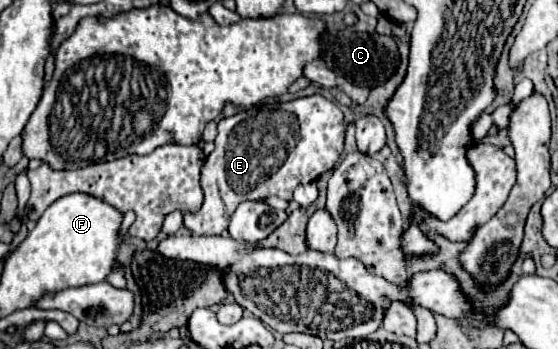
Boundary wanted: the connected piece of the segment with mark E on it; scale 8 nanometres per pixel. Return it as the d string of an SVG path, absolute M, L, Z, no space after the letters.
M314 94L306 98L298 98L294 102L284 102L276 106L264 104L250 110L242 110L230 118L222 118L218 122L218 136L214 140L216 148L208 156L206 164L202 166L202 190L204 190L204 204L198 212L184 214L184 226L194 234L214 236L228 228L230 216L236 206L244 200L260 200L264 196L280 196L282 200L290 202L292 192L304 180L316 180L326 170L334 168L346 138L346 124L344 114L332 100Z

